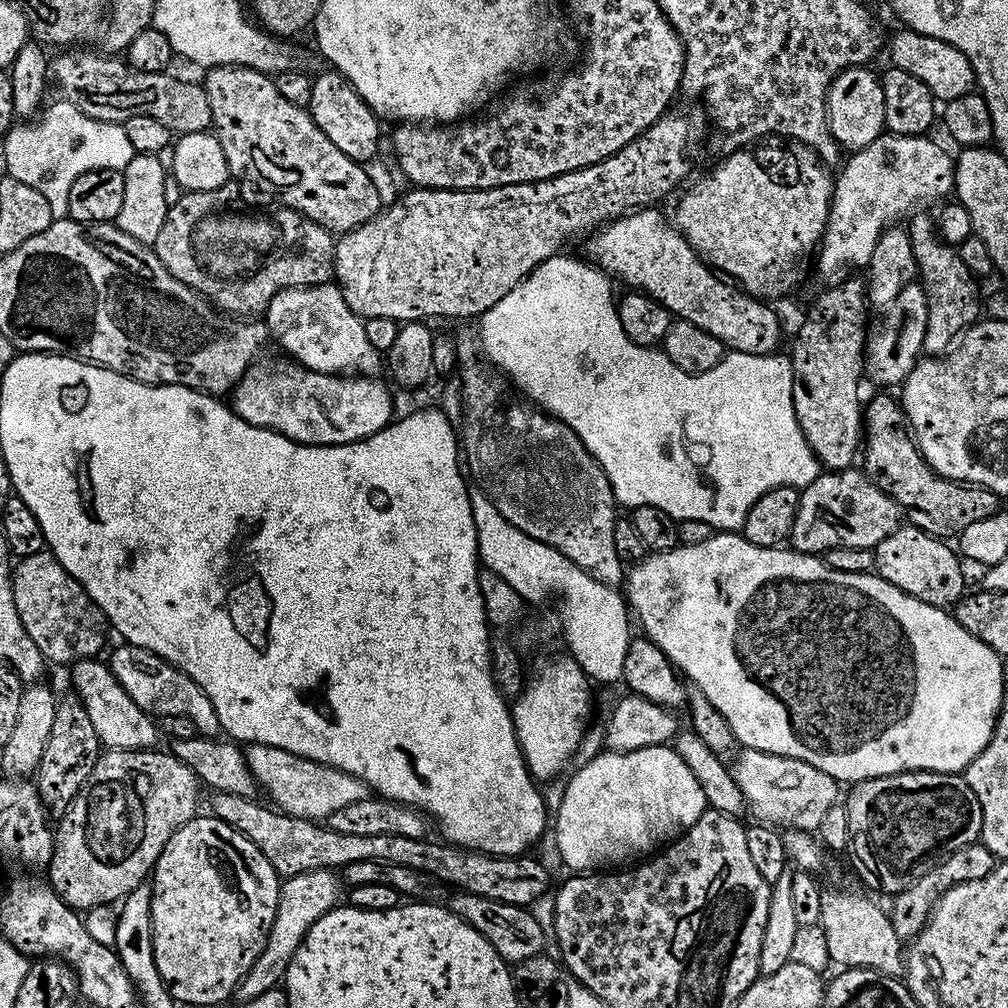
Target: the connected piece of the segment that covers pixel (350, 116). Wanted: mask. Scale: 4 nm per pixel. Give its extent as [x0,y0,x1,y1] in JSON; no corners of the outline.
[310,70,381,166]

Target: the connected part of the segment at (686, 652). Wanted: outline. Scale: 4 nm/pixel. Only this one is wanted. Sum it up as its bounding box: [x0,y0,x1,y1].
[626,534,1006,786]

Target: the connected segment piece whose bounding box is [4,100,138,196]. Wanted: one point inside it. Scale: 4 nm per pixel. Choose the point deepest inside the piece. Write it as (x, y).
(57, 144)

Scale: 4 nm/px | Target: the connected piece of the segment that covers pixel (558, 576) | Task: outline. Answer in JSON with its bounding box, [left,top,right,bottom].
[472,498,634,685]

